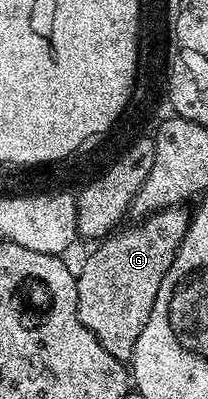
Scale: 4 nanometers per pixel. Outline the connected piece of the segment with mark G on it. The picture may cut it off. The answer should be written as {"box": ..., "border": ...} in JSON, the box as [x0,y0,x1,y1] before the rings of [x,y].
{"box":[76,206,191,363],"border":[[[182,206],[159,210],[141,224],[130,224],[134,226],[101,239],[87,256],[82,271],[77,271],[76,308],[80,320],[84,328],[100,340],[104,352],[112,352],[116,360],[129,363],[133,359],[136,340],[140,340],[140,332],[144,332],[148,316],[152,316],[156,292],[160,292],[160,284],[172,268],[172,260],[176,260],[191,217],[191,211]]]}

